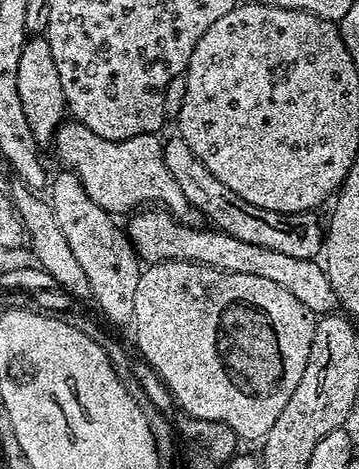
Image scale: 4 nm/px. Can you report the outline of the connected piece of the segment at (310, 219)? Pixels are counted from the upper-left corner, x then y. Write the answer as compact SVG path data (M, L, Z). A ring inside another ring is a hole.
M173 137L164 143L164 156L166 169L170 169L174 181L182 193L186 193L186 201L190 201L193 208L215 230L225 231L230 237L238 237L238 241L246 241L250 245L262 245L262 249L278 249L278 253L287 253L289 257L302 257L303 259L316 259L323 252L325 228L315 218L311 211L298 213L274 213L270 209L258 209L258 205L250 205L250 201L242 201L238 193L233 193L227 185L222 185L198 157L186 145L186 141Z

